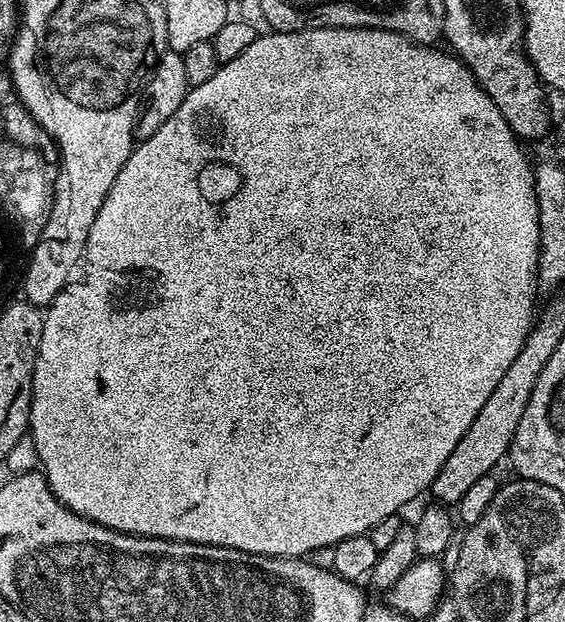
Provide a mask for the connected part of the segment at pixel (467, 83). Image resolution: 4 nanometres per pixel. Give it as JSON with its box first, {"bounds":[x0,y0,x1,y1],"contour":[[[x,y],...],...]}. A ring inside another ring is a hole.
{"bounds":[28,26,540,558],"contour":[[[319,26],[319,27],[318,27],[318,28],[314,28],[314,29],[313,29],[313,30],[299,30],[299,31],[298,31],[298,32],[286,32],[286,33],[285,33],[285,34],[281,34],[281,33],[279,33],[279,32],[269,32],[269,33],[266,33],[266,34],[261,34],[261,35],[259,35],[259,36],[257,36],[257,38],[256,38],[256,39],[255,39],[255,40],[254,40],[254,44],[250,44],[250,48],[246,48],[246,52],[242,52],[242,56],[234,56],[234,60],[230,60],[230,61],[229,61],[229,62],[225,62],[225,63],[223,63],[223,64],[221,64],[221,66],[220,66],[220,67],[219,67],[219,68],[218,68],[218,72],[214,72],[214,76],[210,76],[210,80],[206,80],[206,84],[198,84],[198,85],[197,85],[197,86],[193,86],[193,87],[191,87],[191,89],[189,89],[189,92],[188,92],[188,95],[187,95],[187,96],[186,96],[186,100],[182,100],[182,104],[178,104],[178,112],[174,112],[174,116],[170,116],[170,120],[166,120],[166,124],[162,124],[162,128],[158,128],[158,132],[154,132],[154,136],[150,136],[150,137],[149,137],[149,138],[146,138],[146,139],[143,139],[143,141],[141,141],[141,142],[140,142],[140,143],[139,143],[139,145],[137,145],[137,146],[136,146],[136,147],[135,147],[135,149],[133,149],[133,152],[132,152],[132,154],[131,154],[131,155],[130,155],[130,157],[128,157],[128,159],[127,159],[127,160],[126,160],[126,164],[122,164],[122,172],[118,172],[118,176],[114,176],[114,184],[110,184],[110,192],[106,192],[106,200],[102,200],[102,208],[98,208],[98,216],[94,216],[94,224],[90,224],[90,232],[89,232],[89,233],[88,233],[88,235],[87,235],[87,236],[86,236],[86,248],[85,248],[85,249],[84,249],[84,256],[83,256],[83,259],[82,259],[82,261],[81,261],[81,262],[80,262],[80,263],[79,263],[79,265],[77,265],[77,267],[76,267],[76,269],[75,269],[75,270],[73,270],[73,272],[72,272],[72,274],[71,274],[71,275],[70,275],[70,276],[69,276],[69,278],[68,278],[68,283],[66,283],[66,284],[65,284],[65,285],[64,285],[64,287],[62,287],[62,288],[61,288],[61,289],[60,289],[60,291],[59,291],[59,292],[58,292],[58,296],[54,296],[54,300],[53,300],[53,301],[52,301],[52,302],[51,302],[51,304],[50,304],[50,305],[48,305],[48,307],[47,307],[47,308],[46,308],[46,309],[45,309],[45,310],[44,310],[44,311],[43,311],[43,316],[44,316],[44,323],[43,323],[43,324],[42,324],[42,340],[41,340],[41,341],[40,341],[40,343],[39,343],[39,344],[38,344],[38,352],[37,352],[37,353],[36,353],[36,363],[35,363],[35,364],[34,364],[34,368],[33,368],[33,369],[32,369],[32,407],[31,407],[31,408],[30,408],[30,412],[29,412],[29,413],[28,413],[28,429],[29,429],[29,431],[30,431],[30,439],[31,439],[31,438],[32,438],[32,446],[33,446],[33,448],[34,448],[34,449],[36,449],[36,454],[37,454],[37,456],[38,456],[38,457],[40,457],[40,466],[41,466],[41,467],[40,467],[40,466],[39,466],[39,469],[40,469],[40,470],[41,470],[41,471],[42,471],[42,473],[43,473],[43,476],[44,476],[44,478],[45,478],[45,479],[46,479],[46,480],[47,480],[47,481],[48,481],[48,486],[49,486],[49,488],[51,488],[51,489],[52,489],[52,495],[54,495],[54,497],[55,497],[55,498],[56,498],[56,499],[58,499],[58,500],[59,500],[59,501],[60,501],[60,502],[61,502],[61,504],[63,504],[63,506],[64,506],[64,507],[65,507],[65,508],[67,508],[67,509],[68,509],[68,510],[73,510],[73,512],[75,512],[75,513],[76,513],[76,514],[77,514],[77,515],[78,515],[78,516],[82,516],[82,517],[83,517],[83,518],[89,518],[89,519],[90,519],[90,521],[91,521],[91,522],[97,522],[97,523],[98,523],[98,524],[102,524],[102,525],[103,525],[103,526],[105,526],[105,527],[106,527],[106,528],[110,528],[110,529],[111,529],[111,530],[117,530],[117,531],[118,531],[118,532],[122,532],[122,533],[123,533],[123,534],[135,534],[135,535],[136,535],[136,537],[138,537],[138,538],[165,538],[165,539],[166,539],[166,540],[174,540],[174,541],[175,541],[175,542],[193,542],[193,543],[194,543],[194,544],[210,544],[210,545],[211,545],[211,546],[225,546],[225,547],[226,547],[226,548],[238,548],[238,549],[239,549],[239,550],[241,550],[241,551],[242,551],[242,552],[250,552],[250,553],[251,553],[251,554],[261,554],[261,555],[262,555],[262,556],[270,556],[270,557],[271,557],[271,558],[303,558],[303,557],[305,557],[305,555],[306,555],[306,554],[307,554],[307,553],[308,553],[308,552],[310,552],[310,551],[311,551],[311,550],[312,550],[312,549],[316,549],[316,548],[321,548],[321,547],[325,547],[325,546],[327,546],[327,545],[328,545],[328,546],[332,546],[332,547],[334,547],[334,546],[337,546],[337,544],[339,544],[339,543],[340,543],[340,542],[341,542],[341,541],[342,541],[342,540],[346,540],[346,536],[358,536],[358,535],[359,535],[359,534],[367,534],[367,533],[368,533],[368,531],[370,531],[370,530],[372,530],[372,529],[373,529],[373,528],[374,528],[374,524],[378,524],[378,523],[379,523],[379,522],[381,522],[381,521],[382,521],[382,520],[386,520],[386,516],[390,516],[390,515],[391,515],[391,514],[400,514],[400,513],[401,513],[401,511],[403,511],[403,509],[402,509],[402,508],[403,508],[403,506],[404,506],[404,505],[406,505],[406,504],[407,504],[407,502],[412,502],[412,501],[414,501],[414,500],[415,500],[415,498],[416,498],[416,497],[418,497],[418,496],[419,496],[419,494],[420,494],[420,493],[422,493],[422,492],[423,492],[423,490],[424,490],[424,493],[425,493],[425,491],[427,491],[427,490],[428,490],[428,489],[429,489],[429,487],[431,487],[431,484],[432,484],[432,481],[433,481],[433,480],[434,480],[434,476],[438,476],[438,472],[439,472],[439,471],[440,471],[440,469],[441,469],[441,468],[442,468],[442,464],[446,464],[446,459],[447,459],[447,458],[449,458],[449,456],[450,456],[450,452],[454,452],[454,448],[455,448],[455,446],[457,446],[457,445],[458,445],[458,440],[462,440],[462,436],[466,436],[466,432],[467,432],[467,431],[468,431],[468,429],[469,429],[469,428],[470,428],[470,424],[474,424],[474,416],[478,416],[478,411],[480,411],[480,410],[481,410],[481,409],[482,409],[482,404],[486,404],[486,400],[487,400],[487,399],[488,399],[488,397],[489,397],[489,396],[490,396],[490,392],[494,392],[494,388],[495,388],[495,386],[496,386],[496,385],[497,385],[497,384],[498,384],[498,380],[502,380],[502,375],[503,375],[503,374],[504,374],[504,373],[506,373],[506,368],[510,368],[510,363],[511,363],[511,362],[512,362],[512,361],[513,361],[513,360],[514,360],[514,356],[518,356],[518,352],[522,352],[522,344],[523,344],[523,343],[524,343],[524,341],[525,341],[525,340],[526,340],[526,336],[527,336],[527,335],[528,335],[528,331],[529,331],[529,330],[531,330],[531,329],[532,329],[532,324],[533,324],[533,321],[534,321],[534,307],[535,307],[535,306],[536,306],[536,305],[537,305],[537,302],[536,302],[536,290],[537,290],[537,291],[538,291],[538,271],[539,271],[539,269],[540,269],[540,209],[539,209],[539,208],[538,208],[538,206],[537,206],[537,204],[536,204],[536,182],[535,182],[535,175],[534,175],[534,166],[533,166],[533,163],[531,163],[531,164],[530,164],[530,163],[528,163],[528,158],[527,158],[527,156],[526,156],[526,155],[524,155],[524,150],[523,150],[523,148],[524,148],[524,149],[525,149],[525,147],[524,147],[524,146],[523,146],[523,145],[522,145],[522,142],[521,142],[521,139],[519,139],[519,138],[517,138],[517,136],[516,136],[516,134],[515,134],[515,132],[513,132],[513,130],[512,130],[512,129],[511,129],[511,128],[510,128],[510,124],[506,124],[506,116],[502,116],[502,112],[498,112],[498,104],[494,104],[494,100],[490,100],[490,96],[486,96],[486,92],[485,92],[485,91],[484,91],[484,89],[483,89],[483,88],[481,88],[481,87],[480,87],[480,85],[479,85],[479,84],[478,84],[478,80],[477,80],[477,79],[476,79],[476,78],[475,78],[475,77],[474,77],[474,75],[473,75],[473,74],[472,74],[472,73],[471,73],[471,72],[470,72],[470,71],[468,71],[468,68],[467,68],[467,66],[465,66],[465,65],[464,65],[464,63],[463,63],[463,62],[461,62],[461,61],[460,61],[460,59],[459,59],[459,58],[457,58],[457,57],[455,57],[455,56],[453,56],[453,55],[452,55],[452,54],[451,54],[451,53],[448,53],[448,52],[445,52],[445,54],[443,54],[443,52],[442,52],[442,51],[440,51],[440,50],[436,50],[436,49],[440,49],[440,48],[437,48],[437,47],[436,47],[436,46],[435,46],[435,45],[430,45],[430,46],[422,46],[422,45],[420,45],[420,43],[418,43],[418,42],[411,42],[411,40],[409,40],[409,38],[403,38],[403,36],[401,36],[401,34],[395,34],[395,33],[394,33],[394,32],[390,32],[390,31],[389,31],[389,30],[371,30],[371,29],[370,29],[370,28],[366,28],[366,27],[365,27],[365,26],[359,26],[359,27],[358,27],[358,28],[346,28],[346,27],[345,27],[345,26]]]}

